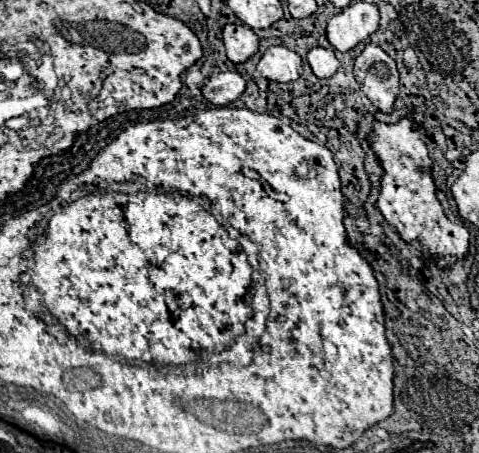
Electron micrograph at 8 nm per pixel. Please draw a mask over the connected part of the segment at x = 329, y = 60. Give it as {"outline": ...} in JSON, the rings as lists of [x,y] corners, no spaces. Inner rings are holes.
{"outline":[[[313,47],[307,53],[307,61],[309,61],[313,73],[321,79],[331,77],[339,67],[339,61],[337,61],[335,53],[331,49],[325,49],[325,47]]]}

